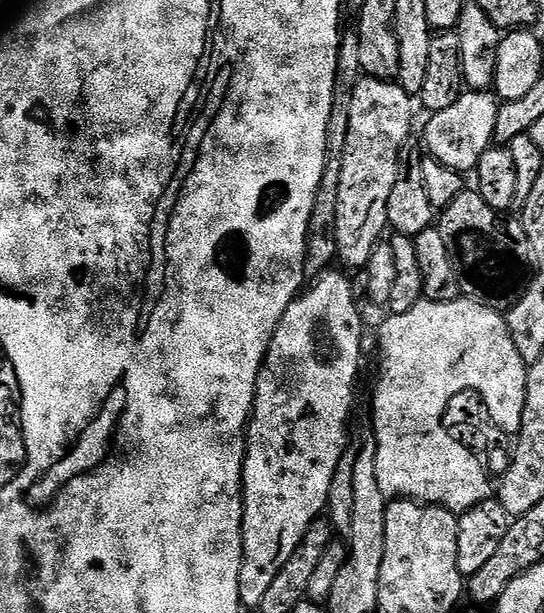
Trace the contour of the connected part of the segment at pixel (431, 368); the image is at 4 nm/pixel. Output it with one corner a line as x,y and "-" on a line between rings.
422,299
413,309
396,311
391,316
380,329
380,378
376,381
376,395
372,399
378,483
389,499
419,501
438,505
457,515
465,513
493,496
494,481
488,478
487,468
444,437
440,428
444,401
448,401
456,389
481,389
496,420
506,429
520,429
526,407
528,366
522,355
518,355
514,339
510,339
507,320
497,310
477,301
461,299
438,303

